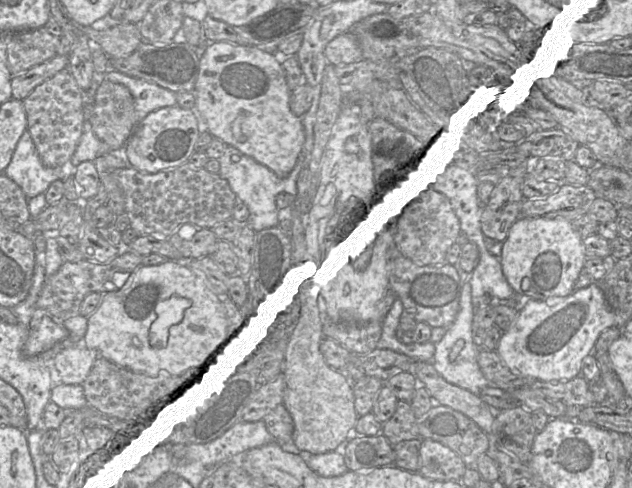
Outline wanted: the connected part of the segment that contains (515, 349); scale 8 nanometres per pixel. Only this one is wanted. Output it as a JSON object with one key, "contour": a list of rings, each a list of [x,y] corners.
{"contour":[[[595,282],[565,297],[530,299],[525,307],[518,311],[511,328],[502,333],[495,351],[508,368],[519,376],[545,382],[568,381],[582,374],[582,362],[592,354],[598,337],[604,330],[614,326],[615,315],[599,283]]]}

